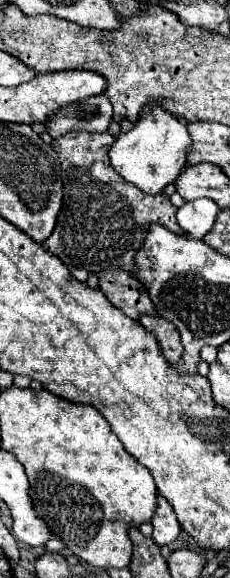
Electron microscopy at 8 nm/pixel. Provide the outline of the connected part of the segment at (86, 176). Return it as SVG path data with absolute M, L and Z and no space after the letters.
M67 132L65 136L51 140L51 146L61 160L63 208L57 216L53 234L41 246L63 260L65 266L85 268L87 272L107 268L133 272L133 256L141 248L151 222L157 222L175 234L183 234L175 220L177 208L167 196L145 194L113 170L109 160L113 142L115 136L109 132Z

